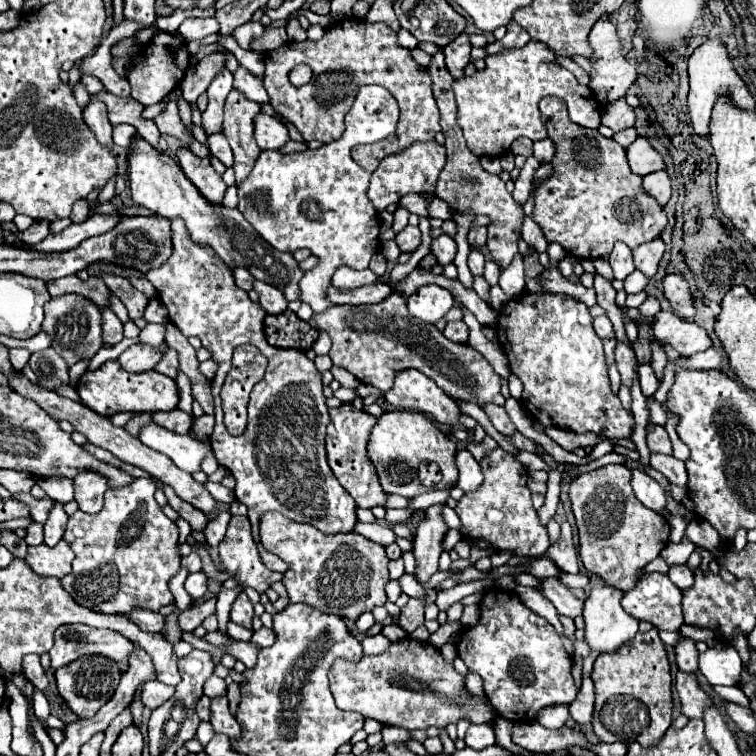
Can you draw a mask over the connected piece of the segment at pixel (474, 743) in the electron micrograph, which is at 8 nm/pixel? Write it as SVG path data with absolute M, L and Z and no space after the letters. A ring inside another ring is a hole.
M488 723L470 725L470 729L466 731L464 741L472 749L486 749L486 747L490 747L490 745L496 743L496 735L494 735L494 729Z

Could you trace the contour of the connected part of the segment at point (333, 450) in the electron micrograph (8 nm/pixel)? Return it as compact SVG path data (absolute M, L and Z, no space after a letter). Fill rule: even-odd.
M340 405L338 409L330 409L330 425L328 425L328 437L326 437L326 453L328 453L328 463L340 481L340 485L354 497L356 505L362 509L372 509L376 505L386 505L386 499L390 497L376 475L374 463L368 459L368 437L372 427L376 425L376 417L370 413L358 411L352 405Z

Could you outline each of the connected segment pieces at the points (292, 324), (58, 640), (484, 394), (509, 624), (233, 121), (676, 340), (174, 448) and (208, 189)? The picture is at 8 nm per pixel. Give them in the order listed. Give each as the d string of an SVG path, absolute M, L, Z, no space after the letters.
M286 311L280 315L266 315L264 333L270 345L308 351L318 339L318 329L308 321L302 321L296 313Z
M60 625L54 635L54 647L50 649L50 667L56 671L84 655L102 655L114 661L120 673L126 673L132 649L132 641L128 641L118 631L80 625Z
M392 293L374 305L332 305L322 313L316 313L312 321L318 329L326 331L332 339L330 359L334 365L348 369L358 381L374 385L380 391L388 391L394 381L394 373L400 369L418 369L436 381L450 397L474 401L492 401L504 405L506 399L500 393L500 377L492 365L472 347L448 341L434 325L424 323L408 315L404 297Z
M490 589L480 601L480 621L474 627L466 627L458 641L458 657L472 673L478 673L484 681L486 699L492 703L498 717L508 721L534 721L538 713L548 705L572 703L576 697L574 679L570 675L572 659L562 647L556 629L540 615L522 605L514 593L494 593L502 589Z
M232 91L226 99L224 109L224 135L234 151L234 173L236 173L236 185L240 185L252 171L260 147L256 145L252 137L252 121L260 113L260 105L254 101L248 101L242 93Z
M660 311L650 329L656 341L672 345L672 349L676 349L680 355L694 355L698 351L706 351L712 345L710 337L700 325L692 321L682 321L668 311Z
M156 423L146 425L144 433L138 437L144 445L150 449L168 455L182 471L196 473L200 471L200 465L208 453L212 453L210 443L202 443L198 439L192 439L188 435L176 435L172 431L160 429Z
M178 147L176 159L178 159L178 165L184 169L184 175L200 189L200 193L204 193L204 197L208 197L214 203L222 203L226 183L212 169L210 159L196 157L188 147Z

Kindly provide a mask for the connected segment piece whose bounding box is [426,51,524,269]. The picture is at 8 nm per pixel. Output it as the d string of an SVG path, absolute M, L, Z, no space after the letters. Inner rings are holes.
M440 51L436 55L432 55L430 65L426 67L426 71L432 79L434 99L438 103L440 115L442 115L440 125L442 125L442 131L444 131L444 137L446 137L446 153L448 153L448 161L446 161L444 169L440 171L438 181L436 181L434 195L444 199L452 213L472 211L476 215L488 215L490 217L486 245L488 245L488 251L492 255L492 261L500 269L506 269L514 261L514 257L520 253L518 251L518 241L520 241L520 231L522 231L522 223L524 223L522 205L514 201L514 197L506 191L506 185L498 175L492 175L492 173L482 169L478 157L472 155L470 149L466 147L462 127L458 125L458 111L456 111L454 93L450 89L452 75L444 69L444 55Z

